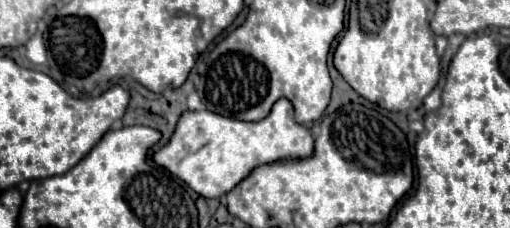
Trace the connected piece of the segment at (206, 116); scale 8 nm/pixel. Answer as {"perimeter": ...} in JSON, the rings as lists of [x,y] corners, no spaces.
{"perimeter":[[[279,99],[271,113],[257,123],[227,119],[207,109],[185,111],[179,117],[169,143],[153,153],[153,161],[175,177],[183,179],[199,195],[221,197],[231,191],[231,187],[235,187],[239,179],[247,177],[257,165],[289,157],[305,159],[307,155],[311,155],[311,151],[311,131],[293,119],[293,105],[287,99]]]}

